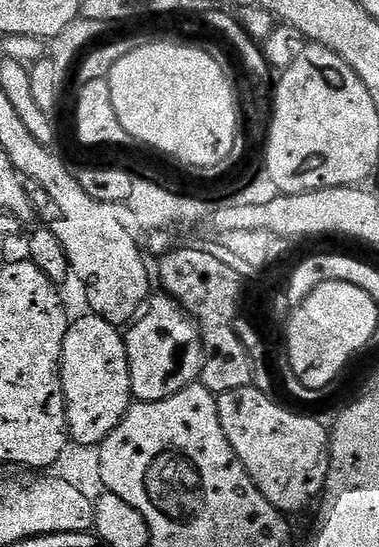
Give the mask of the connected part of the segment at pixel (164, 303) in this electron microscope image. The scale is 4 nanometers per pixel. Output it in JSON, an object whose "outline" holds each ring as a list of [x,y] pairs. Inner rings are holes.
{"outline":[[[172,296],[153,297],[147,303],[146,309],[131,323],[132,331],[127,331],[126,341],[128,343],[128,363],[132,369],[132,397],[136,402],[157,402],[158,400],[166,400],[170,396],[174,396],[178,392],[182,392],[188,386],[199,383],[201,381],[200,373],[204,370],[204,350],[206,354],[206,337],[203,329],[195,317],[176,298]]]}

